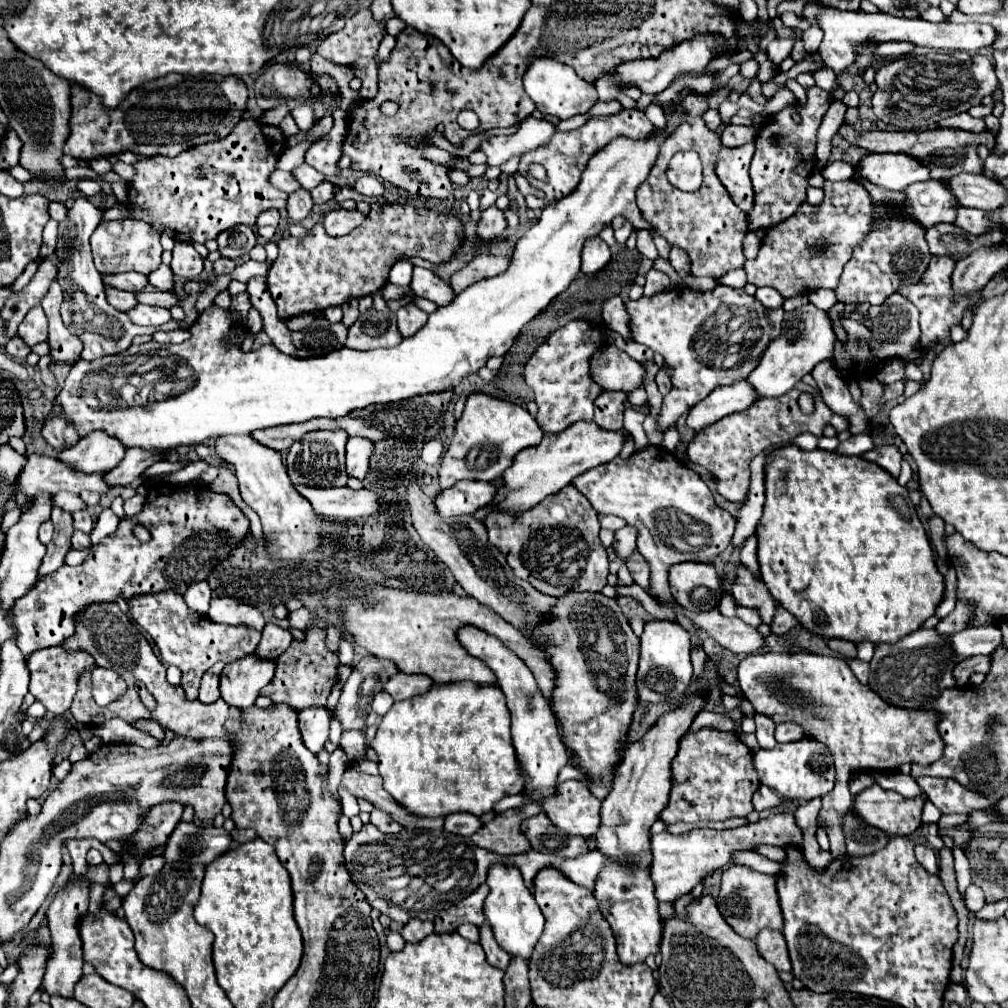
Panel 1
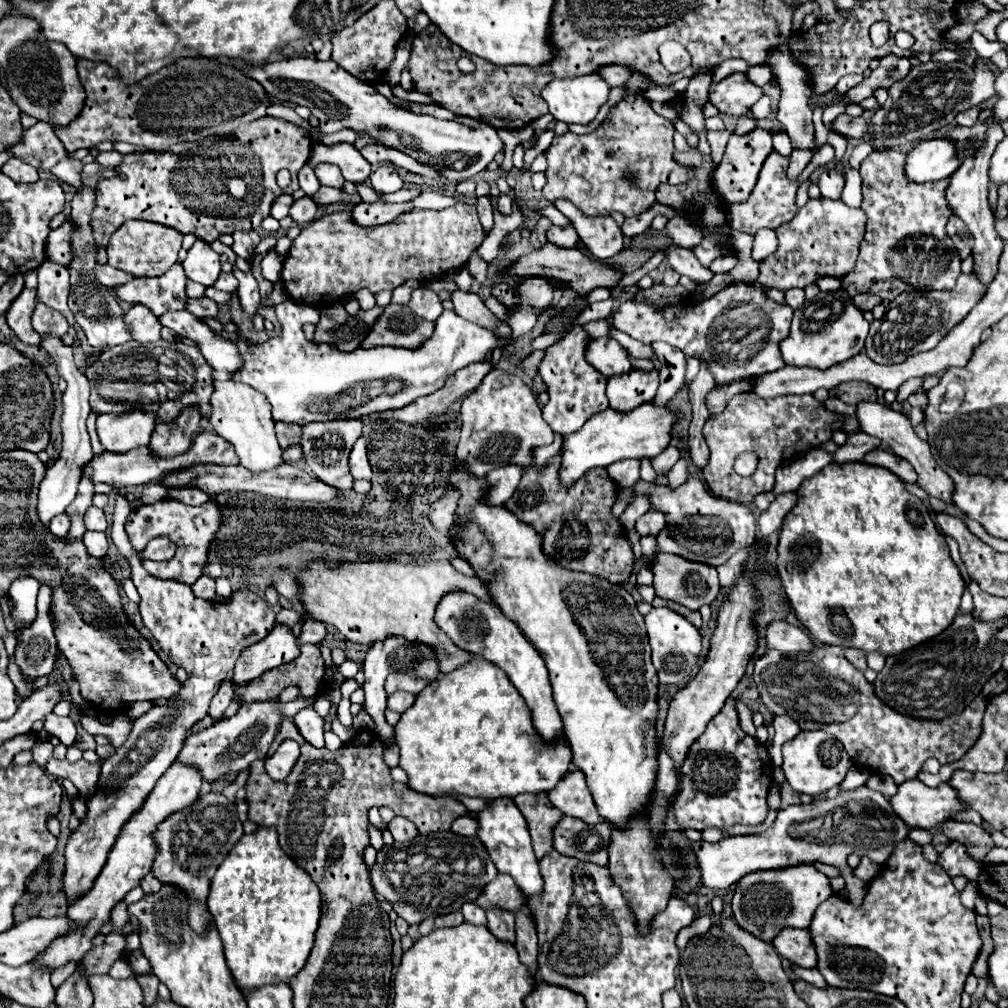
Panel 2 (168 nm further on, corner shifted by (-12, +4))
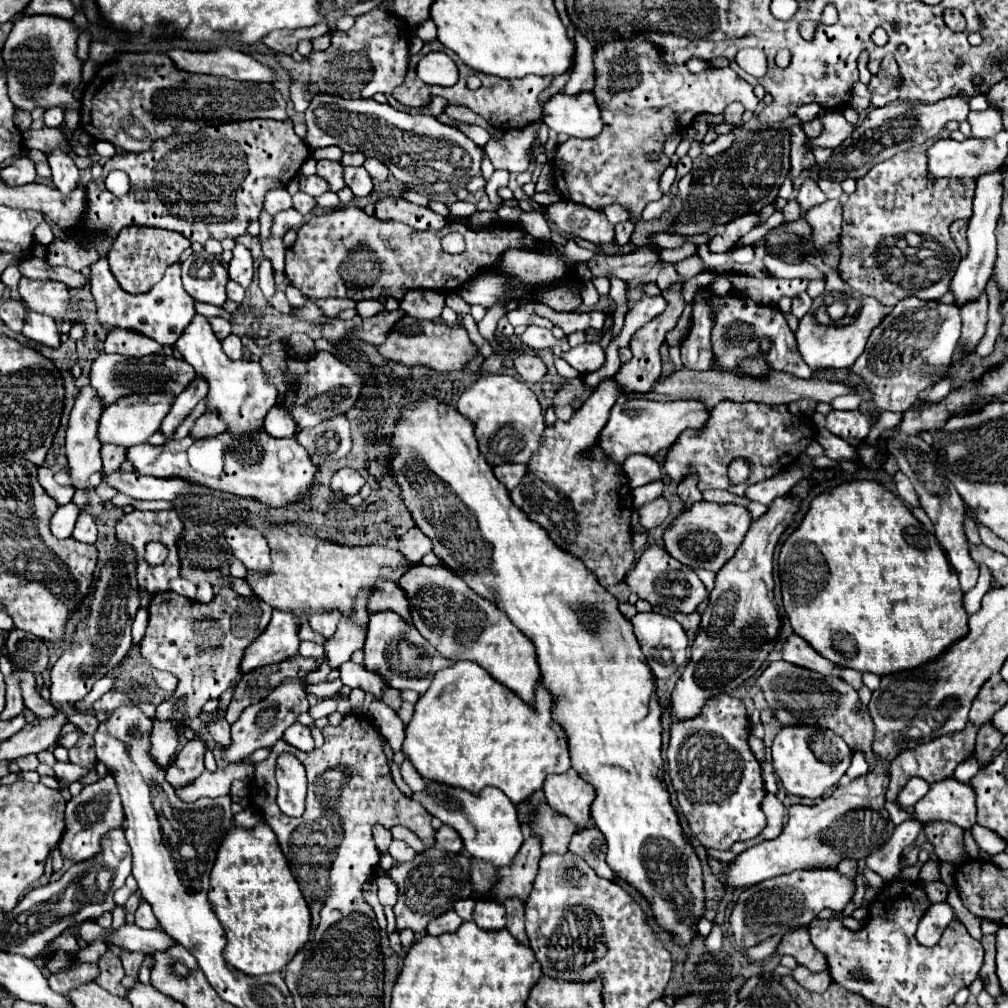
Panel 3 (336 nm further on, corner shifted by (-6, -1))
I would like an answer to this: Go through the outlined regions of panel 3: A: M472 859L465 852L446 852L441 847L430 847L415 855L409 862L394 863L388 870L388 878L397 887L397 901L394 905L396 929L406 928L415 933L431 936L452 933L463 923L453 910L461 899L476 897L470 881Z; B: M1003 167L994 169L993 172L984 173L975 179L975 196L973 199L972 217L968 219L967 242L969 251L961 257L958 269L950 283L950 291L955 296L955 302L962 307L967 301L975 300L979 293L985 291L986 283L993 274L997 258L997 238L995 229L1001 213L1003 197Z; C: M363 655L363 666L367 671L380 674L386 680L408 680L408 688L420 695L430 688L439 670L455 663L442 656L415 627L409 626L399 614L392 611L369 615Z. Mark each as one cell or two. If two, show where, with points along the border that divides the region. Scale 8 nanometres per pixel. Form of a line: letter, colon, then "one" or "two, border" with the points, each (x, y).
A: two, border (452, 909), (434, 917), (426, 925), (425, 932)
B: one
C: one

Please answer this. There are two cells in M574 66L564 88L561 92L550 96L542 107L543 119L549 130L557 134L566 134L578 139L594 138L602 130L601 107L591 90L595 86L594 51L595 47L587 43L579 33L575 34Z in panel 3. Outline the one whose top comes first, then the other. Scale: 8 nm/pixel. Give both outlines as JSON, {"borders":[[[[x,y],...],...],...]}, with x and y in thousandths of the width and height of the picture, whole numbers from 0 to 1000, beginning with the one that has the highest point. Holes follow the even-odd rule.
{"borders":[[[[574,33],[570,34],[569,65],[560,87],[557,91],[563,94],[586,90],[590,85],[589,51],[590,47],[582,43]]],[[[586,90],[563,94],[554,91],[546,95],[538,106],[539,118],[545,129],[573,138],[589,137],[597,129],[596,106]]]]}

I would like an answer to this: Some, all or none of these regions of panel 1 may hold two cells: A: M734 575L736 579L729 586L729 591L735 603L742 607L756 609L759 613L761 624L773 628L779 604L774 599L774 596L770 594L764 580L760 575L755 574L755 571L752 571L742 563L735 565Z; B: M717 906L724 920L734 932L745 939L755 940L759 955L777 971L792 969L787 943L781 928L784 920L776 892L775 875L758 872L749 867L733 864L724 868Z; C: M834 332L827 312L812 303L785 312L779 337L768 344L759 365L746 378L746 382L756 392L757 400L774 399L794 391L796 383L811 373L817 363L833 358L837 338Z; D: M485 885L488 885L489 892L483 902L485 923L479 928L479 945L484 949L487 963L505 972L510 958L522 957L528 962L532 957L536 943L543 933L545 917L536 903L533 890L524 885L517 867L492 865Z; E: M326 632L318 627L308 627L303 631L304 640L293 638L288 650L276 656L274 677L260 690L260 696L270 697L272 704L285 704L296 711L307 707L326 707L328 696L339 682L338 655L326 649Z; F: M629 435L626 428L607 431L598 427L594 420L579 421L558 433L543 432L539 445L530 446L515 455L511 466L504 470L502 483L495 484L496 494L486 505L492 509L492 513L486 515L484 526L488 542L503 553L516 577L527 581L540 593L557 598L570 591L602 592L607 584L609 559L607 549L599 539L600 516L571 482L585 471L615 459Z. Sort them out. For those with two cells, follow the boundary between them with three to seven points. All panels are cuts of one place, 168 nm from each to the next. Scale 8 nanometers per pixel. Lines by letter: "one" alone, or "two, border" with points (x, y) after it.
A: one
B: two, border (780, 930), (764, 927), (755, 936), (755, 939)
C: one
D: two, border (485, 922), (491, 929), (493, 938), (511, 957)
E: one
F: two, border (570, 485), (567, 484), (544, 497), (518, 515), (492, 512)

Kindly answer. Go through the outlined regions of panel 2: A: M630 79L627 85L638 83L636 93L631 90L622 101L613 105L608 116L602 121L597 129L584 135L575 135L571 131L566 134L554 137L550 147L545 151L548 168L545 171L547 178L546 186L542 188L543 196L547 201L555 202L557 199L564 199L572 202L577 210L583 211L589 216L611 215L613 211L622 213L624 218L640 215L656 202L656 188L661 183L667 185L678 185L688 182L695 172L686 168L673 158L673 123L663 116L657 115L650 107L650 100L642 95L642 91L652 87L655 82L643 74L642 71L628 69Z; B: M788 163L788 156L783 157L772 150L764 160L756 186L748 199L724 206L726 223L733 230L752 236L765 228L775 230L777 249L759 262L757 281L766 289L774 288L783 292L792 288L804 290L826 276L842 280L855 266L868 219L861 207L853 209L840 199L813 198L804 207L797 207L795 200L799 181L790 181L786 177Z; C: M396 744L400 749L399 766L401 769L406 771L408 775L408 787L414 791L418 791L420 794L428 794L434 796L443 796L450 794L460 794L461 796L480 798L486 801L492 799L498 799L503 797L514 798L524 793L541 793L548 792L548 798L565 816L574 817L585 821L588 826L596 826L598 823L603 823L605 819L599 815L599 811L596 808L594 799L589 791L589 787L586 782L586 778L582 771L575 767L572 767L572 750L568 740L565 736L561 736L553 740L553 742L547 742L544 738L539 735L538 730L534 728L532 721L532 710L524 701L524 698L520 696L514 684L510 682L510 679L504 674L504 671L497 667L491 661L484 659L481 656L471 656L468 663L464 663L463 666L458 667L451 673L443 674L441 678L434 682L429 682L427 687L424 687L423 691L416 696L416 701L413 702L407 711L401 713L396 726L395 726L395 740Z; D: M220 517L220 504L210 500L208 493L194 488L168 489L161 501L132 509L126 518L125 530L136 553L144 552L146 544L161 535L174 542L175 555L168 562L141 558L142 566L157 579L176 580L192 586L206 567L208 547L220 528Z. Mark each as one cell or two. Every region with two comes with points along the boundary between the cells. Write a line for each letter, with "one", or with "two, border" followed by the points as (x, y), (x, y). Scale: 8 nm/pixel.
A: one
B: two, border (798, 207), (794, 216), (774, 229)
C: two, border (572, 767), (557, 781), (549, 792)
D: two, border (164, 499), (175, 499), (190, 505), (200, 504), (209, 500)

